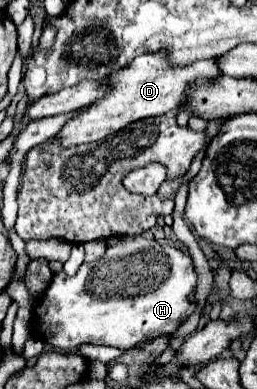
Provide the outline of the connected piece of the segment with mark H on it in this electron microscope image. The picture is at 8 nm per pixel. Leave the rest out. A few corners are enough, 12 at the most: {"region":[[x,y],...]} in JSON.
{"region":[[123,238],[53,274],[35,334],[129,350],[195,310],[191,256]]}

